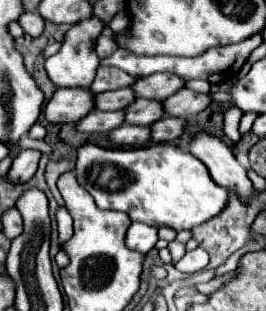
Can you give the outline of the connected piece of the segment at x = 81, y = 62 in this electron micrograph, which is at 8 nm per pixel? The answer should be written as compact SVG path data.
M91 17L91 19L85 19L85 21L79 21L75 23L67 33L65 33L65 43L63 47L59 49L57 55L51 55L47 61L45 61L45 69L51 77L51 81L57 85L57 87L91 87L93 79L95 79L95 69L99 67L101 59L97 57L95 53L95 41L97 37L101 35L103 31L103 23L101 19L97 17Z

